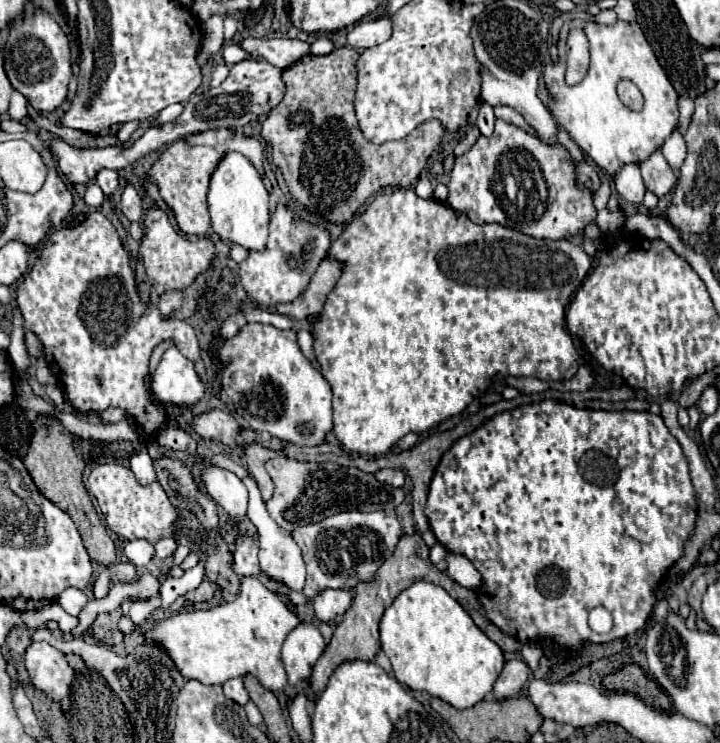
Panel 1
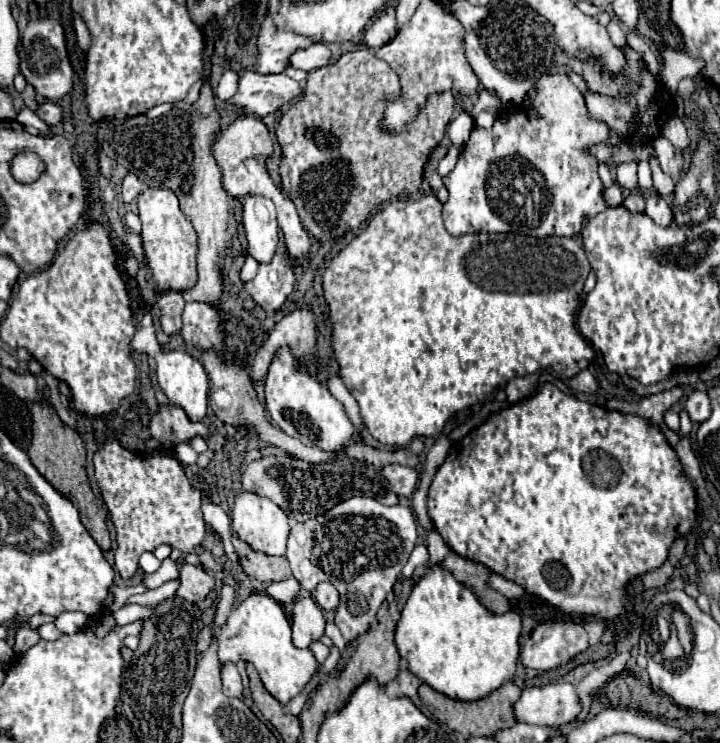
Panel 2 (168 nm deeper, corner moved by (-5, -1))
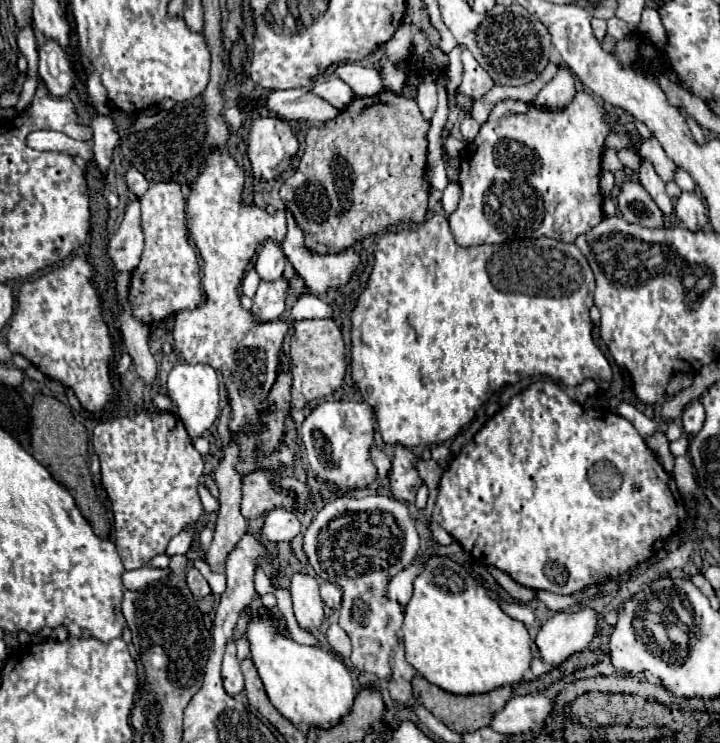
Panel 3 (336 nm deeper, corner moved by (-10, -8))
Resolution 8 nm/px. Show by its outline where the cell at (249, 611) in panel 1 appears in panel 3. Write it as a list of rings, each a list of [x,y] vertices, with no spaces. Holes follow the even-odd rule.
[[[252,617],[244,635],[250,641],[250,659],[264,681],[268,699],[288,721],[330,727],[350,711],[356,689],[350,671],[334,655],[322,647],[296,643],[292,637],[280,633],[278,623],[272,617]]]

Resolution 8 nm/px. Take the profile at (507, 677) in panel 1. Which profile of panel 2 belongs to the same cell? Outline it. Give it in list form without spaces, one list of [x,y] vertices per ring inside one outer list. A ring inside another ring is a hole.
[[[543,620],[521,648],[521,664],[535,670],[553,670],[587,648],[587,632],[581,622]]]

